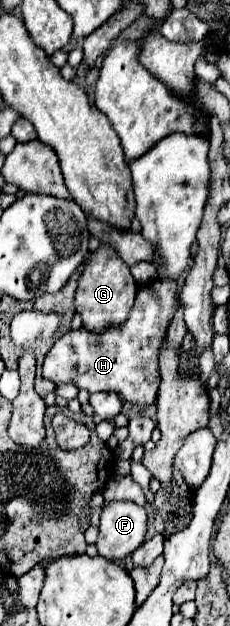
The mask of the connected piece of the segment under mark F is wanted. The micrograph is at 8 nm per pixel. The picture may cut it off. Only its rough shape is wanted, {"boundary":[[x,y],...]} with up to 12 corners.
{"boundary":[[104,503],[96,549],[124,559],[144,543],[146,509]]}

